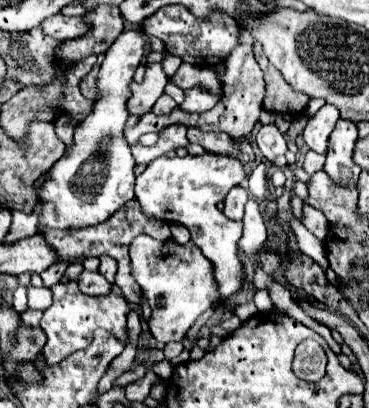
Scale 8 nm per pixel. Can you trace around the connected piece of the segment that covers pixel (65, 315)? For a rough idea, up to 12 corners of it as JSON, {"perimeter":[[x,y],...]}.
{"perimeter":[[55,284],[39,322],[47,364],[87,348],[105,328],[127,342],[121,294],[87,296]]}

